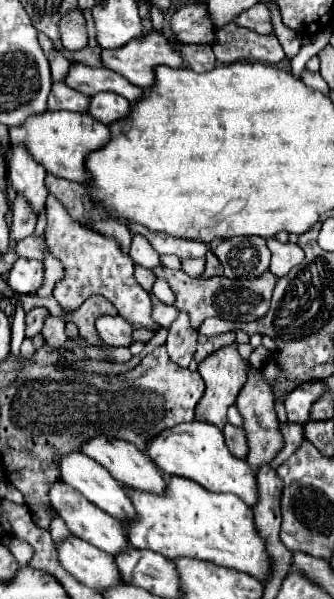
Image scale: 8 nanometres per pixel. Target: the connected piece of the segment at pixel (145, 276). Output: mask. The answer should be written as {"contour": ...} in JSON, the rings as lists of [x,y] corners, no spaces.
{"contour":[[[135,265],[135,279],[137,279],[137,283],[145,289],[145,291],[151,291],[151,287],[153,287],[153,283],[155,283],[155,275],[153,275],[153,271],[149,269],[145,269],[145,267],[139,267],[139,265]]]}

